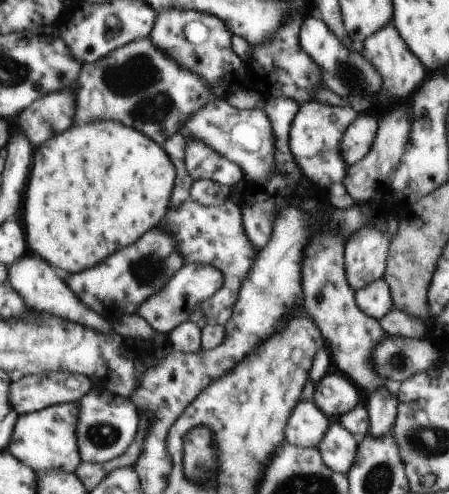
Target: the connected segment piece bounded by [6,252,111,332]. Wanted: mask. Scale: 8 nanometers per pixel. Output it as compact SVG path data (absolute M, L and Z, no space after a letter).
M30 252L26 253L19 261L8 267L7 282L24 300L26 306L34 308L36 312L48 312L54 316L66 316L72 322L90 326L98 332L110 332L111 324L108 324L102 316L88 310L76 296L69 286L66 286L60 276L46 264L46 261Z

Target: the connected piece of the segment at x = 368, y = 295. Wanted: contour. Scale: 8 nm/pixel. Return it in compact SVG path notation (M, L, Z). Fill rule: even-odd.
M383 278L355 291L355 299L358 308L376 320L395 308L389 284Z

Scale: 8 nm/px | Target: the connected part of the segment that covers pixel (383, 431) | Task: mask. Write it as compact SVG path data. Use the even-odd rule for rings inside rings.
M388 386L377 389L368 400L369 429L371 437L383 437L391 432L397 418L397 397L394 388Z

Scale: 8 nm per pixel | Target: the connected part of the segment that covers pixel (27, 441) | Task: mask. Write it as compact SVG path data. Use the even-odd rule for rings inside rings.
M78 402L62 403L36 412L20 415L16 421L7 450L32 470L58 469L74 473L82 462L77 445L76 425Z

